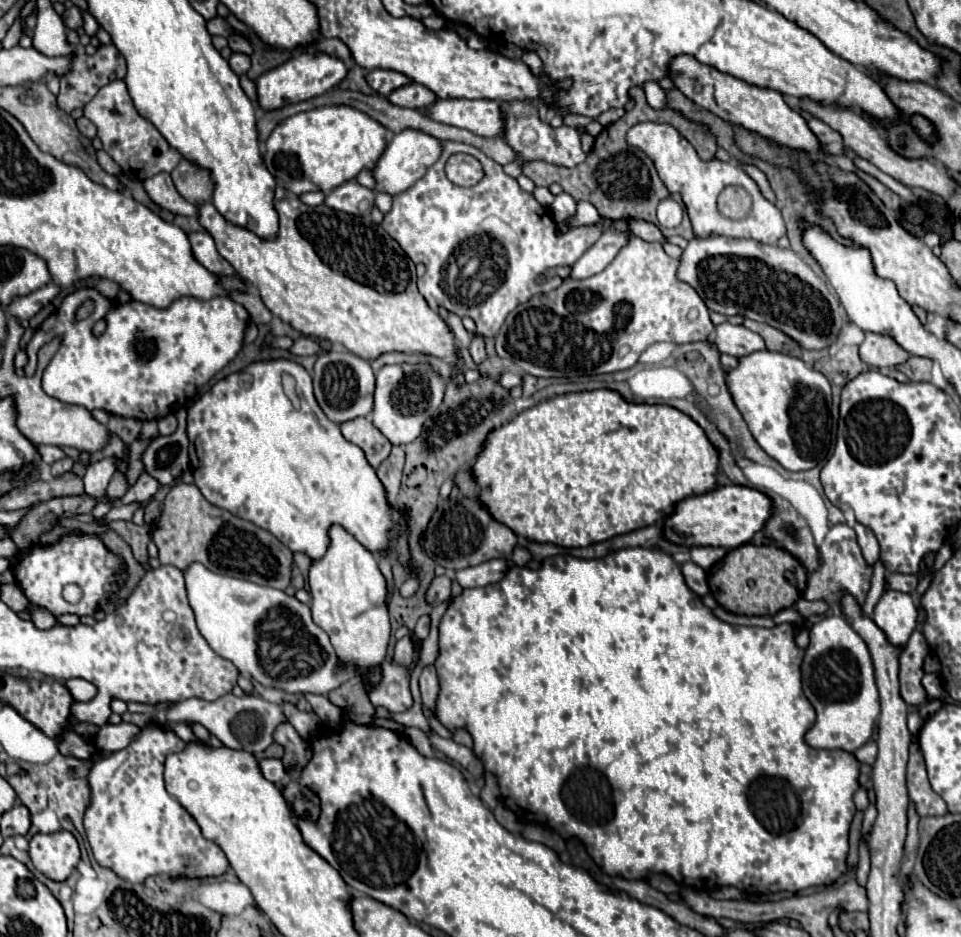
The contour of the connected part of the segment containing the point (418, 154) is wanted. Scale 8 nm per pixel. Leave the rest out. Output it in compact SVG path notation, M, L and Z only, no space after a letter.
M403 129L401 133L395 133L393 139L387 143L387 147L385 147L385 151L379 157L377 167L375 167L377 189L385 191L389 195L397 195L397 193L409 189L417 179L421 179L427 173L429 165L433 165L439 159L441 151L443 151L441 139L437 139L425 131Z

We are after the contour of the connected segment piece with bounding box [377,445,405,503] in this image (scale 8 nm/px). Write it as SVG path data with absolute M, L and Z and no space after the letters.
M395 445L391 449L391 455L377 467L377 477L381 479L381 483L387 489L389 503L393 503L397 499L397 491L399 491L399 483L401 483L401 473L403 473L403 463L405 463L403 447Z

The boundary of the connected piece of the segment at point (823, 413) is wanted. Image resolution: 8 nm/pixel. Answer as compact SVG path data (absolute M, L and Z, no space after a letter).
M757 351L739 359L739 365L727 373L727 385L759 447L785 469L807 471L827 459L831 447L831 385L823 373L805 365L801 359L783 353Z

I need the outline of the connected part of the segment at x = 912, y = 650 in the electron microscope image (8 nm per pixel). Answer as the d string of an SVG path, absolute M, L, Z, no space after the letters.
M915 629L903 647L901 653L901 671L899 671L899 681L901 681L901 697L905 699L907 705L919 705L919 713L923 719L931 717L935 711L941 709L943 703L939 701L927 701L927 693L921 685L923 677L923 659L929 653L929 645L919 629Z

